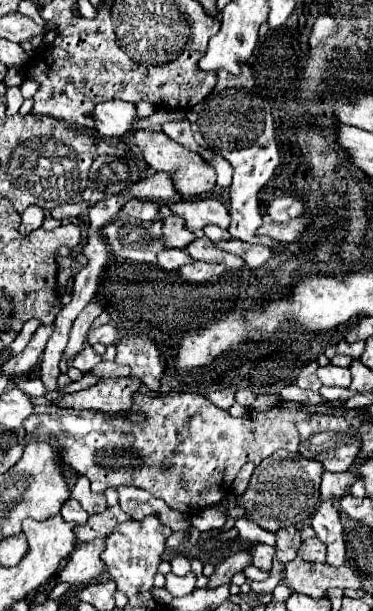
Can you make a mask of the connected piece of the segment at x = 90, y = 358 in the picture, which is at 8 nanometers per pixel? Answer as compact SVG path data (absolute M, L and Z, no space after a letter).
M86 344L86 346L84 346L84 350L82 350L78 356L74 356L72 366L74 366L74 368L78 368L80 372L88 372L88 370L90 370L90 368L94 368L100 360L102 360L102 356L100 356L100 354L96 354L96 352Z

